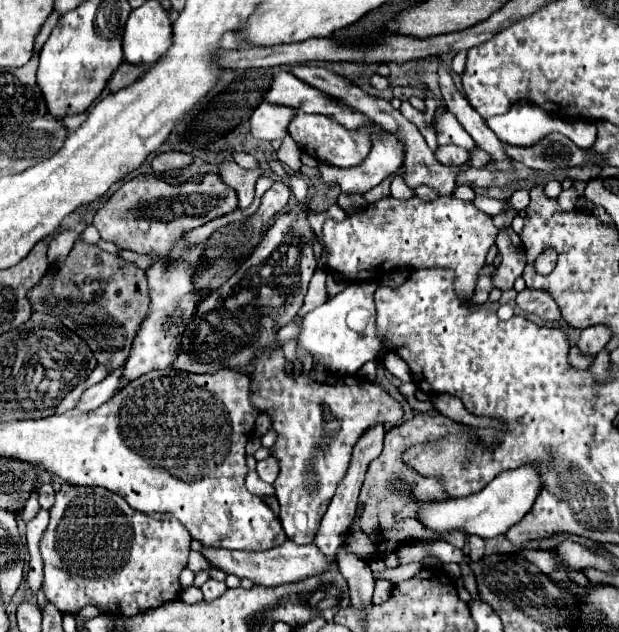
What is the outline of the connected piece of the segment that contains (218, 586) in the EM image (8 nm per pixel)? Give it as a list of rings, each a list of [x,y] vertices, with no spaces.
[[[208,579],[208,581],[202,585],[204,601],[214,601],[214,599],[218,599],[224,591],[226,591],[226,583],[220,583],[220,581],[216,581],[216,579]]]

